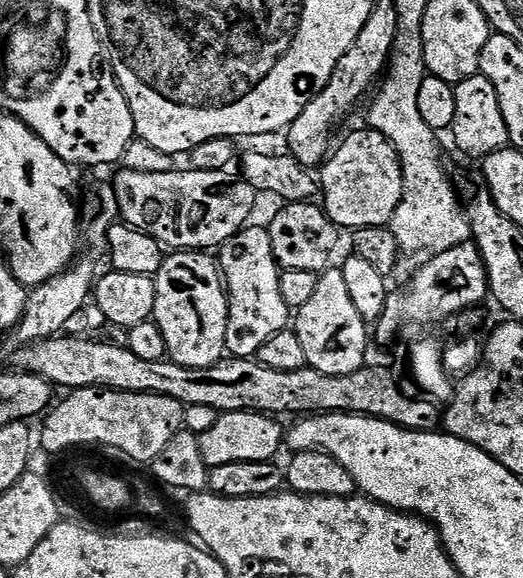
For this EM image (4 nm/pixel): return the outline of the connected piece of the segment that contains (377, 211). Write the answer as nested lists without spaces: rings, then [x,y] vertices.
[[[363,126],[360,132],[351,132],[341,140],[321,168],[323,211],[343,230],[390,225],[403,201],[403,166],[397,150],[385,134],[369,126]]]

